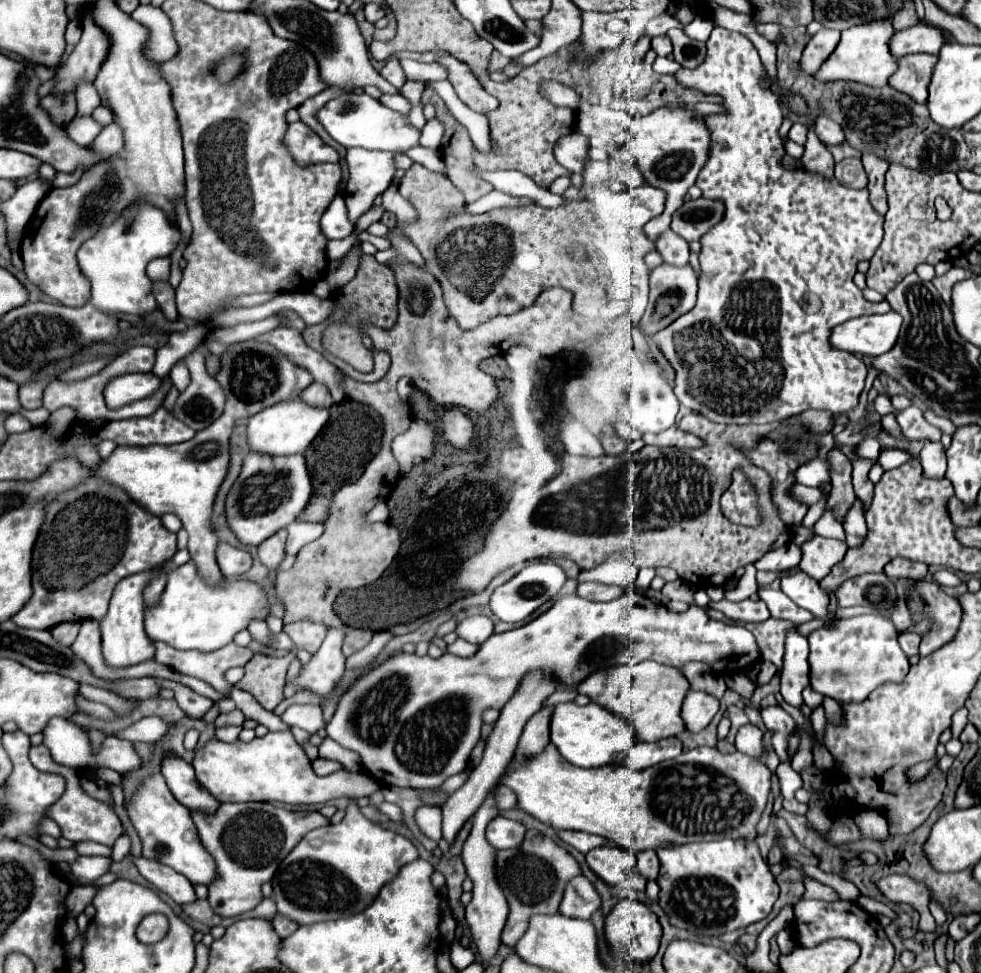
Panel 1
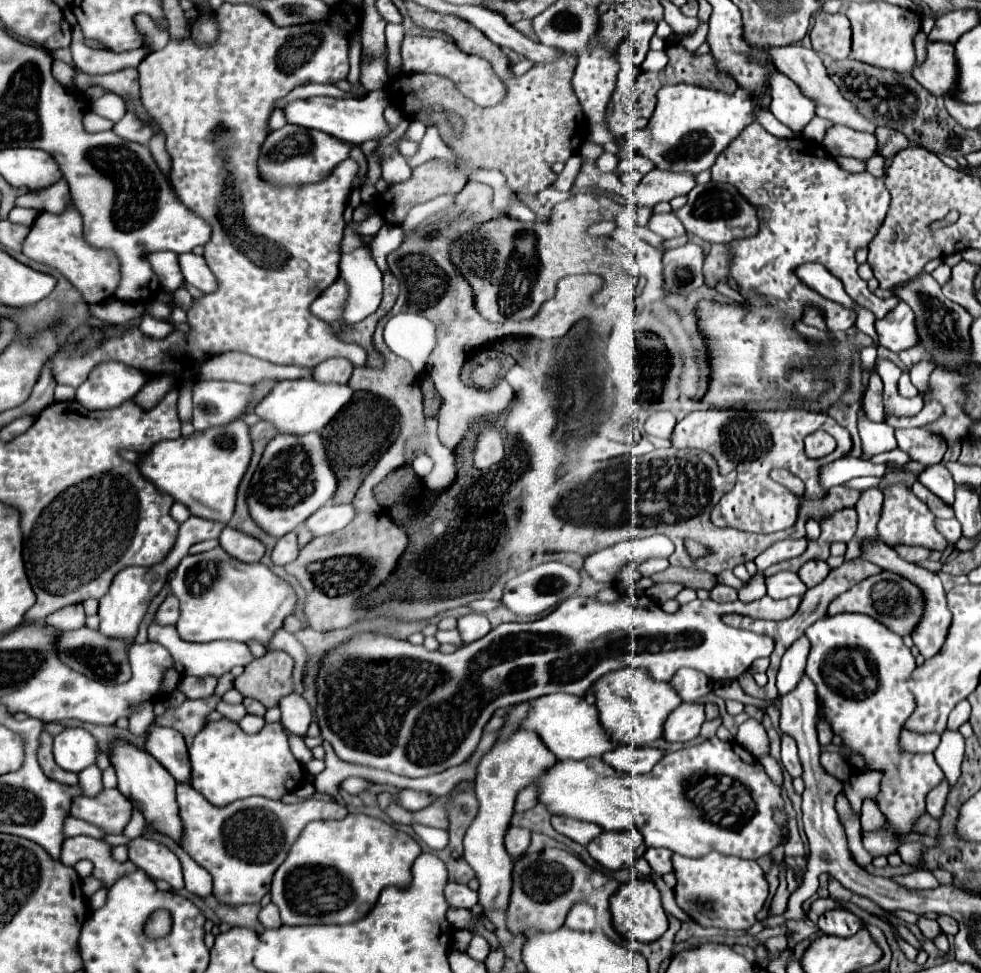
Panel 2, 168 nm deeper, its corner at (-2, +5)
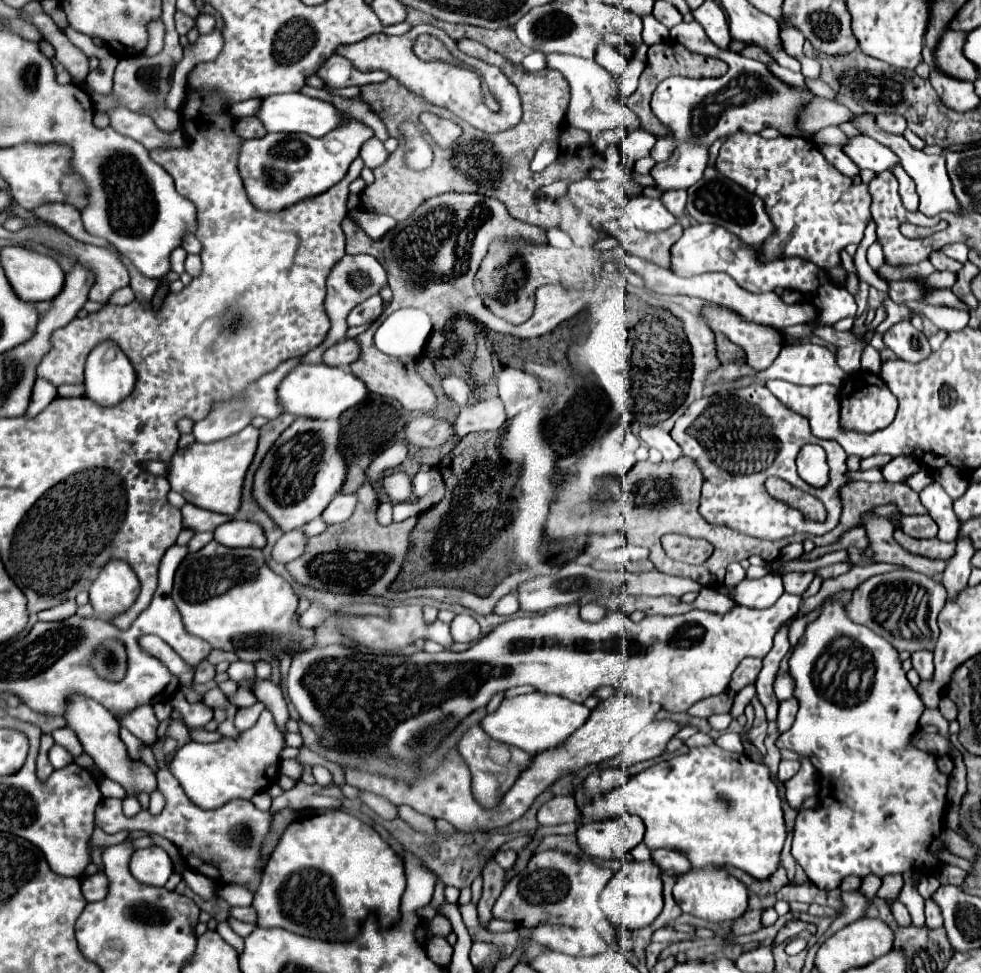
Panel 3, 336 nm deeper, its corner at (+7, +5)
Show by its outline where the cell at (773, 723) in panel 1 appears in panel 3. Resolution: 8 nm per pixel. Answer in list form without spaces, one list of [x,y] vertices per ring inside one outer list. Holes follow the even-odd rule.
[[[781,760],[779,762],[779,780],[789,780],[793,778],[801,768],[801,762],[797,760]]]

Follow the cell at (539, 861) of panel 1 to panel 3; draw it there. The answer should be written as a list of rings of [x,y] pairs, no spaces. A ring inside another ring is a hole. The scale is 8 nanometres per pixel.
[[[559,850],[537,852],[529,860],[527,868],[507,882],[493,906],[493,916],[499,920],[509,920],[517,926],[521,924],[525,928],[541,924],[567,924],[577,926],[576,929],[582,930],[583,934],[600,936],[601,924],[608,921],[600,908],[599,898],[613,875],[611,870],[601,868],[593,862],[579,860],[573,854]]]

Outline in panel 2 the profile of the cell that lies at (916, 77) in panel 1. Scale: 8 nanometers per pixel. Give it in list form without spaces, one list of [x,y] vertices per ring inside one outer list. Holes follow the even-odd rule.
[[[930,42],[928,58],[922,66],[912,70],[912,76],[932,94],[944,96],[958,82],[958,64],[954,62],[954,44]]]

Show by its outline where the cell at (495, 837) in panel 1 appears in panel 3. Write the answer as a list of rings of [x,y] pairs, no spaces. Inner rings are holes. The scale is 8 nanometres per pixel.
[[[499,850],[499,852],[495,854],[495,862],[497,862],[501,868],[511,868],[511,866],[515,864],[515,858],[517,858],[515,850]]]

